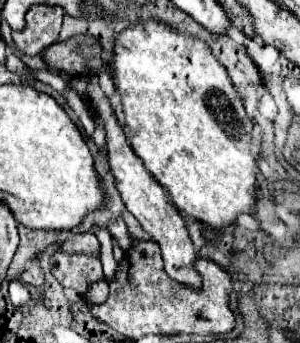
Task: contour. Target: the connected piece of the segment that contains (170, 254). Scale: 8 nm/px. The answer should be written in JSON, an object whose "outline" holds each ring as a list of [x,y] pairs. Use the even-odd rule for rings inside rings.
{"outline":[[[90,76],[90,78],[74,78],[70,80],[72,86],[78,90],[78,94],[82,96],[82,100],[86,102],[86,106],[90,104],[94,108],[94,116],[96,120],[102,120],[104,122],[104,128],[106,128],[106,144],[108,144],[108,156],[110,156],[110,168],[114,172],[114,178],[116,178],[116,184],[118,184],[118,192],[122,194],[122,200],[126,202],[126,208],[134,214],[134,218],[140,222],[140,226],[160,244],[160,250],[162,250],[162,258],[164,258],[164,268],[168,272],[170,278],[190,286],[190,288],[196,288],[200,290],[200,274],[196,272],[194,264],[198,260],[198,254],[194,250],[194,244],[190,240],[190,234],[186,230],[186,224],[184,224],[184,218],[182,214],[168,202],[168,196],[166,196],[166,190],[160,186],[160,182],[150,176],[150,172],[144,168],[142,160],[132,152],[132,146],[128,144],[120,124],[116,122],[116,116],[110,108],[110,102],[106,98],[106,94],[100,90],[98,86],[98,78],[96,76]]]}

